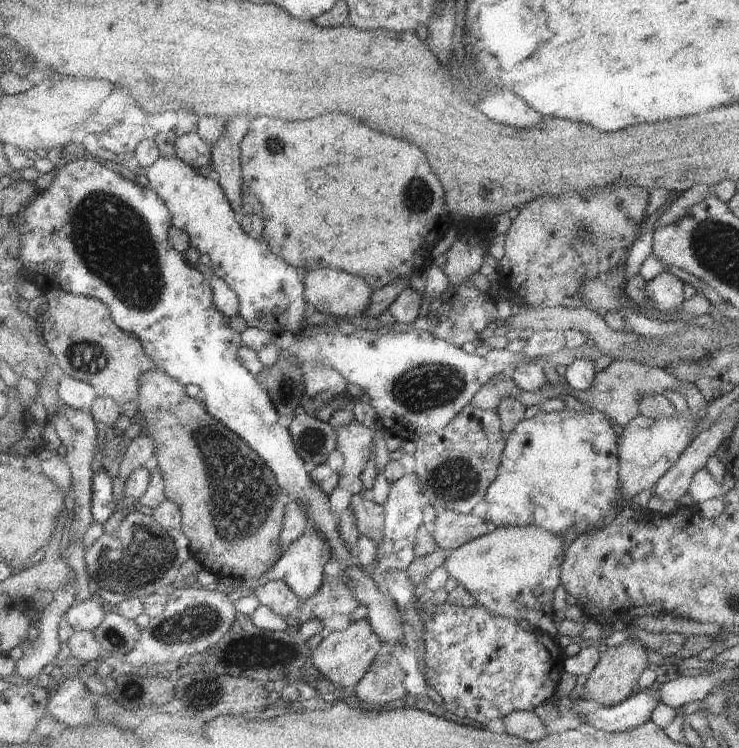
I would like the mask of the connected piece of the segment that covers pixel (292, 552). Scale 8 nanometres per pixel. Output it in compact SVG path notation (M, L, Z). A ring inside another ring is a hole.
M312 526L283 552L282 557L270 570L268 579L286 582L295 591L295 594L301 598L301 601L307 600L323 584L323 578L326 578L323 576L323 568L325 568L325 564L332 562L332 558L332 548L328 540Z

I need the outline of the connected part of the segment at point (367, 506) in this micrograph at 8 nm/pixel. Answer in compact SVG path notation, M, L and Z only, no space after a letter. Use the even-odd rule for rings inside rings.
M357 493L351 496L349 508L356 516L360 534L375 542L383 542L386 518L383 505L372 502L368 494Z

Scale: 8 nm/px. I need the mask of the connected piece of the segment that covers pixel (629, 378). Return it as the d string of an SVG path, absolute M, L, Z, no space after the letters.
M635 359L611 362L606 369L597 373L594 385L587 392L574 389L569 384L567 384L566 389L581 403L587 403L591 409L605 413L611 421L623 428L636 417L635 406L637 406L638 396L641 394L661 395L667 390L677 392L685 399L693 420L703 418L707 409L706 400L691 383L678 381L676 377L665 372L665 369L644 365Z

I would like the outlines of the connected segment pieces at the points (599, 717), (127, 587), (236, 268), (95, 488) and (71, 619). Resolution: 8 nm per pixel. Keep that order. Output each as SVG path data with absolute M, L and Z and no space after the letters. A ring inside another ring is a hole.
M661 671L650 687L638 690L633 696L615 706L604 706L590 714L588 728L607 732L628 731L649 722L651 712L660 700L658 690L667 672Z
M139 507L133 508L129 514L125 515L118 529L112 533L104 533L85 550L91 590L101 588L101 590L109 590L109 592L121 593L126 591L130 597L142 599L162 589L170 590L173 588L179 580L181 566L191 557L193 558L190 540L182 529L164 529L150 512Z
M161 157L146 172L148 186L165 201L172 212L172 224L189 233L190 241L201 254L208 254L211 258L214 274L237 292L240 298L241 313L249 327L259 327L270 333L281 335L287 331L295 334L303 332L303 319L307 310L305 298L304 274L289 264L284 258L273 252L269 243L261 238L249 236L241 226L240 216L237 215L224 188L215 176L203 171L197 171L192 165L182 161L179 157Z
M98 468L94 472L92 480L92 513L94 520L105 524L119 506L114 495L111 478L107 476L104 468Z
M96 597L86 601L77 601L71 606L65 618L68 624L76 631L94 631L106 617L108 608Z

